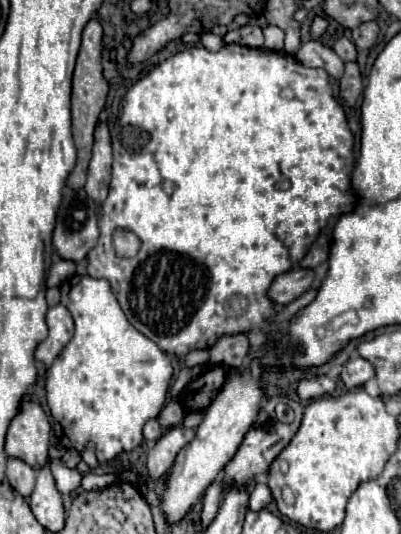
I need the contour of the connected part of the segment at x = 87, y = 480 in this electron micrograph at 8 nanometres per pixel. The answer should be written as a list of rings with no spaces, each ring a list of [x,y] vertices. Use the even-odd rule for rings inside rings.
[[[86,473],[82,475],[82,481],[80,481],[80,487],[84,491],[98,491],[98,489],[104,489],[112,483],[116,483],[118,477],[114,473],[106,473],[106,475],[96,475],[96,473]]]

